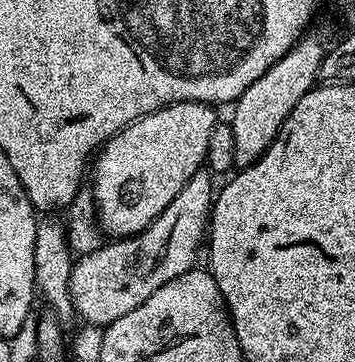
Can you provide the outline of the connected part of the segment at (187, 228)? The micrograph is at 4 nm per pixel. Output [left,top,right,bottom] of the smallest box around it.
[69,168,213,328]

